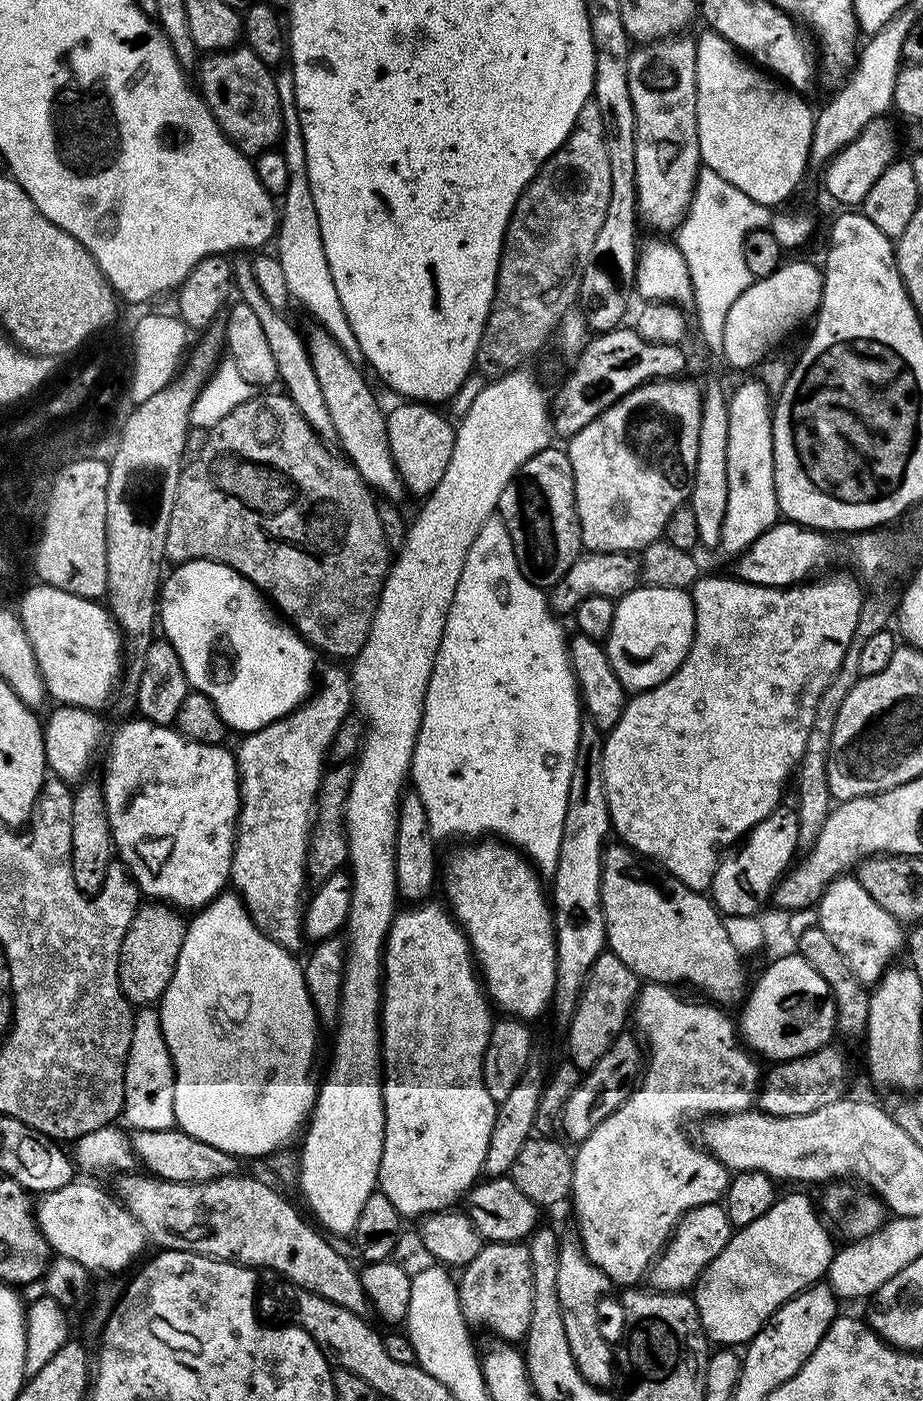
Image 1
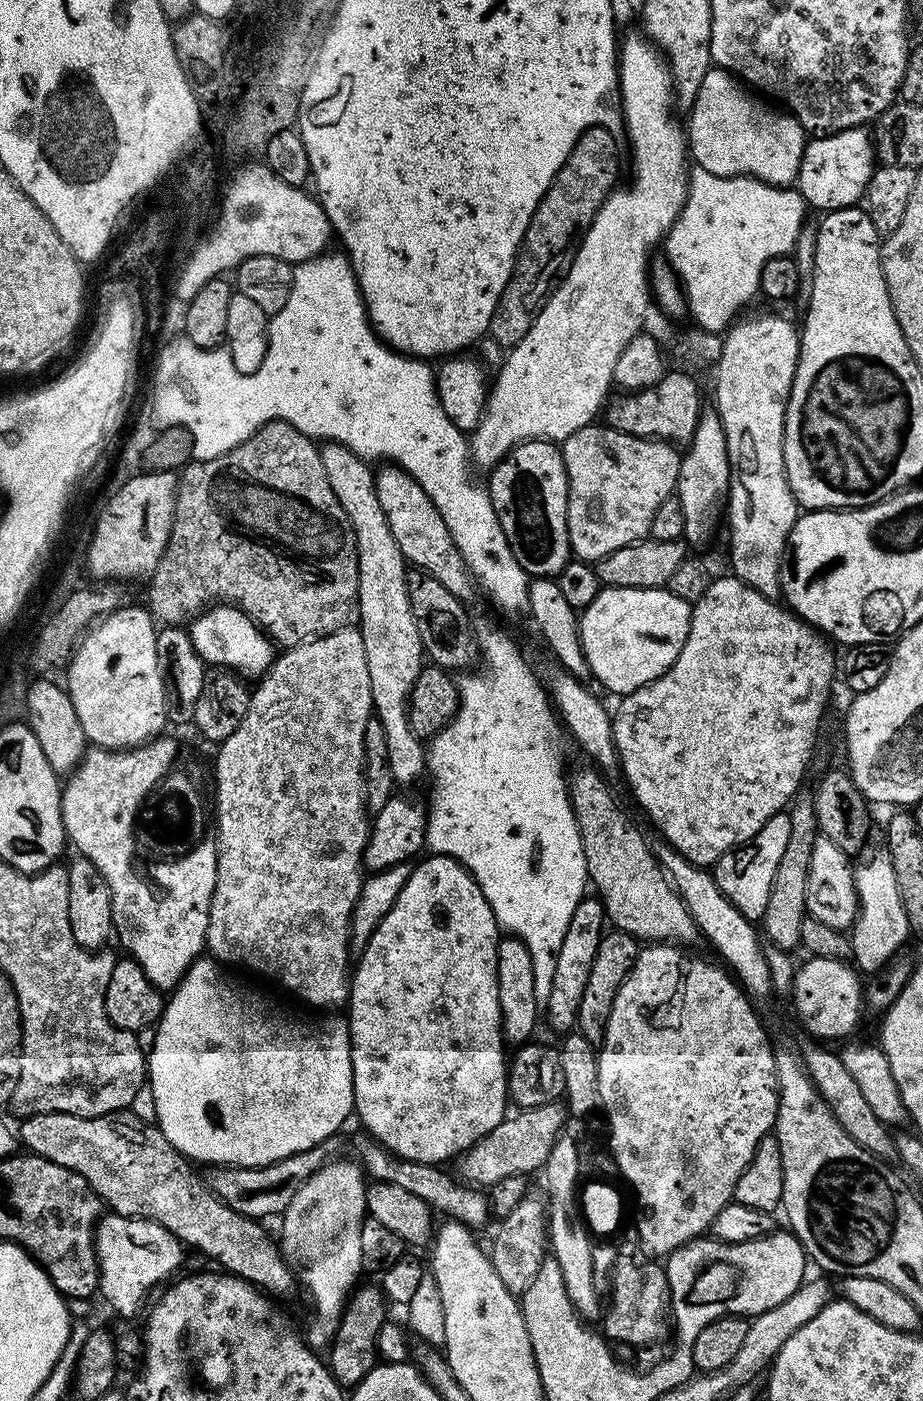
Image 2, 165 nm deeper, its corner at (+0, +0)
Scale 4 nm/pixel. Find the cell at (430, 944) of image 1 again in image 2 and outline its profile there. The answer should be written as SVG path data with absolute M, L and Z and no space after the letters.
M435 854L429 855L429 860L421 859L415 865L410 874L410 878L406 882L406 886L402 886L402 894L398 894L398 898L394 902L394 906L390 906L390 914L386 914L386 918L382 918L382 922L378 922L378 930L374 930L374 934L370 938L368 945L364 947L363 952L359 953L357 962L354 964L354 971L350 976L350 991L346 1001L346 1019L348 1021L348 1033L352 1039L352 1077L354 1078L354 1116L355 1119L360 1119L364 1123L364 1128L369 1137L375 1140L377 1144L383 1144L393 1152L395 1156L400 1156L403 1160L410 1162L422 1162L423 1164L435 1164L437 1166L443 1165L444 1160L459 1157L461 1154L468 1151L468 1148L474 1147L484 1135L489 1134L499 1123L502 1123L506 1117L504 1107L509 1107L510 1101L508 1098L508 1066L509 1061L504 1058L504 1048L506 1049L506 1041L504 1038L504 1031L502 1030L502 1010L498 1006L498 950L496 945L502 939L502 929L497 924L494 914L490 910L490 902L486 902L486 898L482 894L482 890L478 886L478 882L472 877L471 872L468 871L464 865L459 864L454 858L449 856L438 856Z

